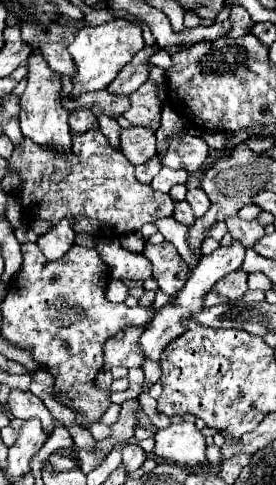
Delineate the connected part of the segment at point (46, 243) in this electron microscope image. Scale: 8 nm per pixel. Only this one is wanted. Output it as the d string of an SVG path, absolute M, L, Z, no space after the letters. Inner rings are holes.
M68 218L60 220L56 224L56 228L46 232L44 236L40 236L36 244L40 246L40 250L44 252L44 256L49 261L56 261L60 256L64 256L70 250L70 246L74 244L74 230L72 230L70 220Z

